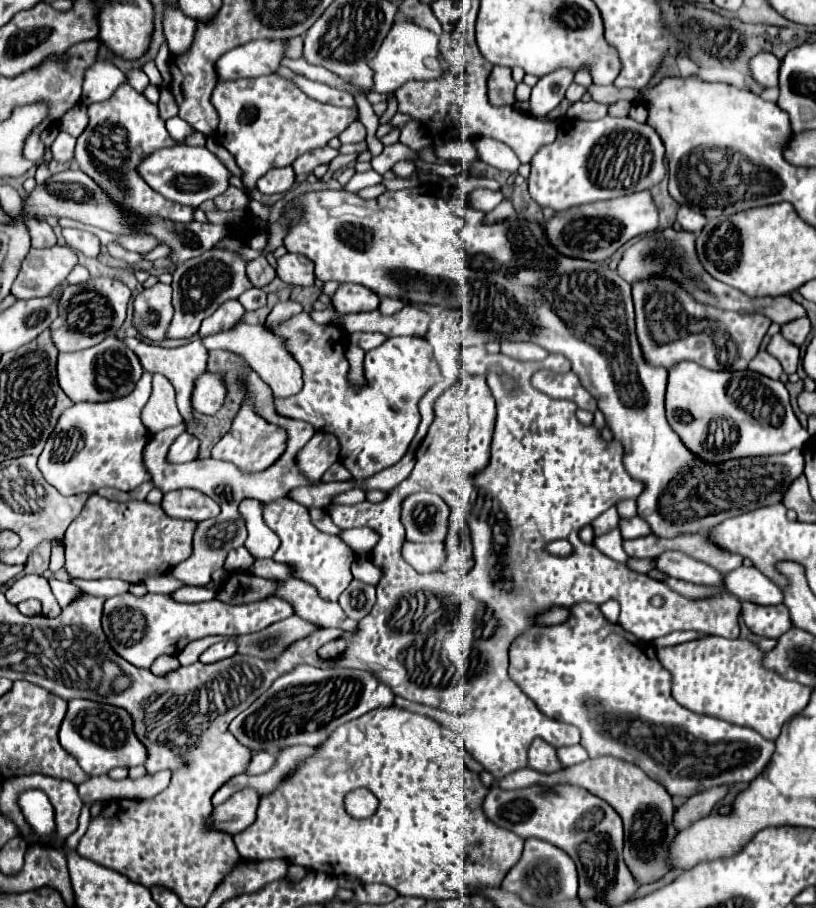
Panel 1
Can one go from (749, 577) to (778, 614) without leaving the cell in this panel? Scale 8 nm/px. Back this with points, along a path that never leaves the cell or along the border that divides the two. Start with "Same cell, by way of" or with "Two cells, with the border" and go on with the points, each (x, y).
Two cells, with the border (741, 602), (753, 602), (754, 604), (759, 604), (762, 606), (771, 606), (774, 604), (783, 603)

